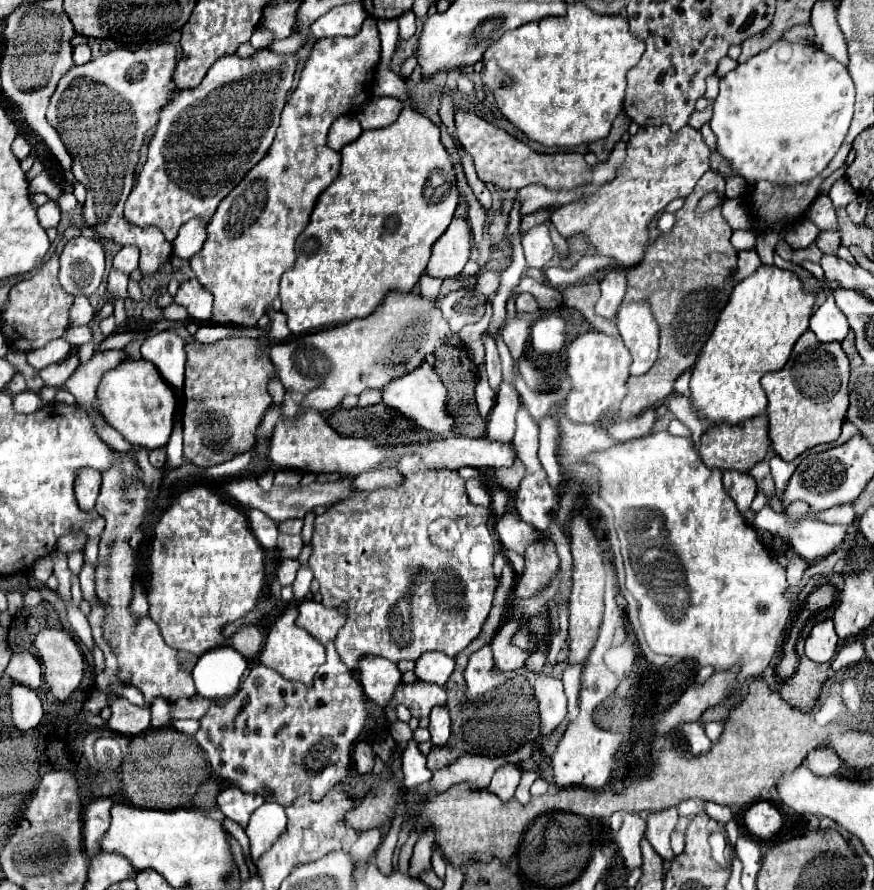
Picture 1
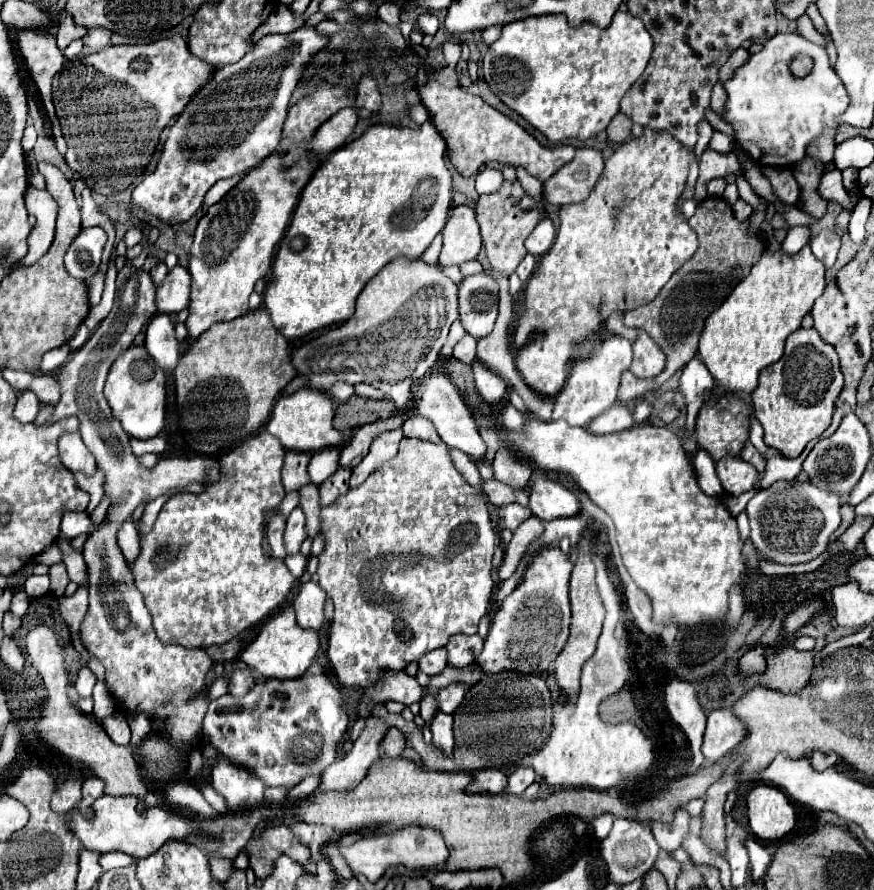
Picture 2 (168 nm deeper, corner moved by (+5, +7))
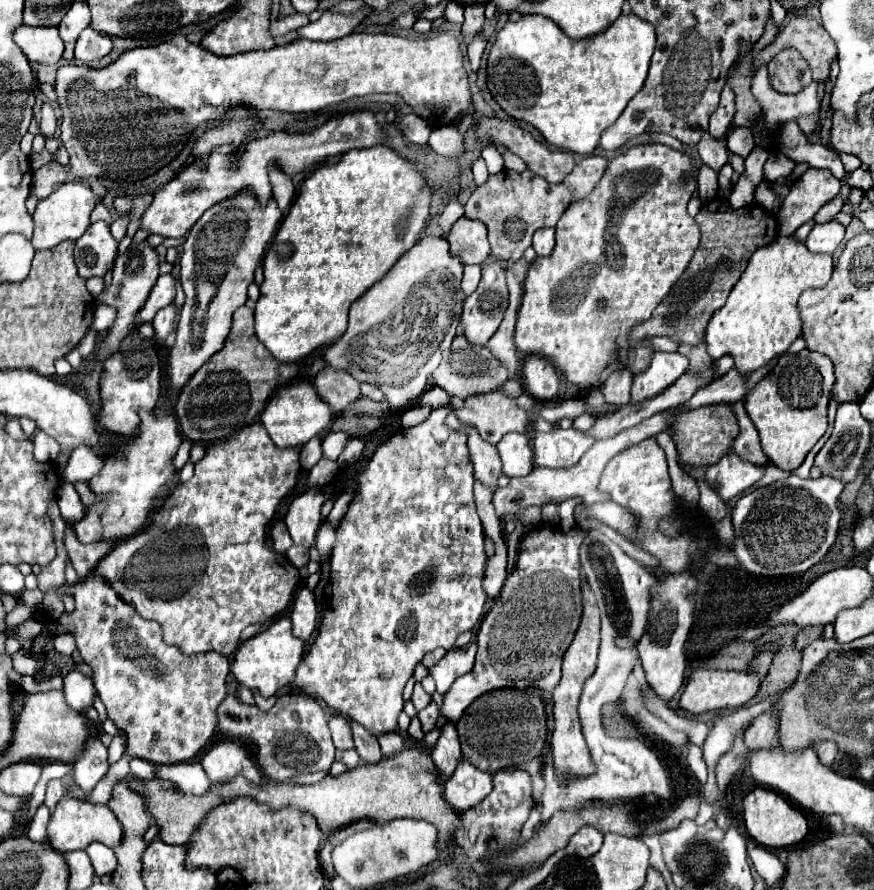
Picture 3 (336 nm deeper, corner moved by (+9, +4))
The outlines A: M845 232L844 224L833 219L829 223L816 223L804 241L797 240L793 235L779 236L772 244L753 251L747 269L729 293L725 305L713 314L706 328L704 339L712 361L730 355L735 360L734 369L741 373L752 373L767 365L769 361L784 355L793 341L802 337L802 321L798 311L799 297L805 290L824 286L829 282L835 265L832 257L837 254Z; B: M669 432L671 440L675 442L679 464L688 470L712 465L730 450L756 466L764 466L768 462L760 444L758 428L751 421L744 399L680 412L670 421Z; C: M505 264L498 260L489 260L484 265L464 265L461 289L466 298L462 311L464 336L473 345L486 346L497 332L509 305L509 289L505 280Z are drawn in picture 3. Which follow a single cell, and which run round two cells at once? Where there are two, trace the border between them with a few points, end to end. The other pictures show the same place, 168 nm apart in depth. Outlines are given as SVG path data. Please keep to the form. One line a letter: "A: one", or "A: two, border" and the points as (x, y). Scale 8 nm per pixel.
A: two, border (804, 241), (804, 244), (814, 253), (828, 253), (832, 256)
B: two, border (730, 404), (729, 406), (732, 409), (738, 428), (738, 433), (732, 441), (731, 449)
C: two, border (482, 265), (478, 284), (469, 296)

